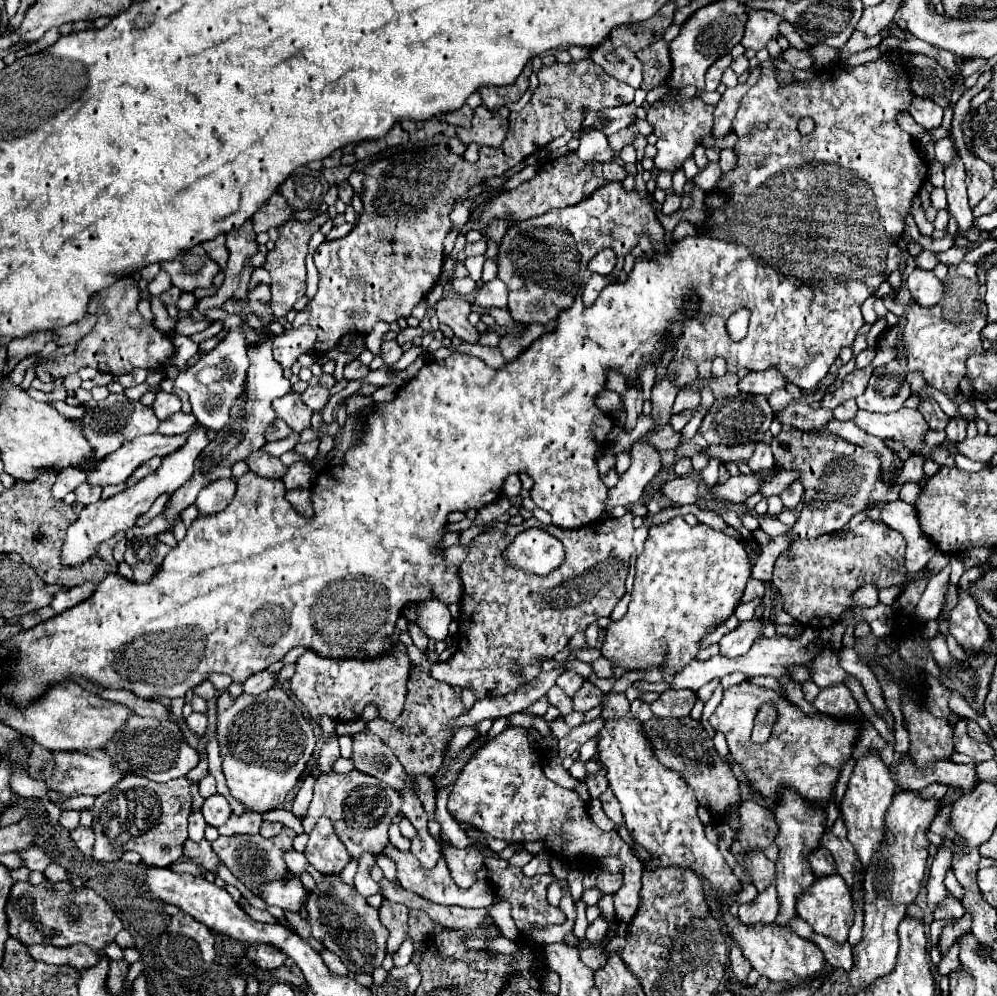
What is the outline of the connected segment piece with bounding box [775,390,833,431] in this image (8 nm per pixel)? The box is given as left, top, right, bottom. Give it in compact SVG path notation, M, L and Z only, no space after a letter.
M825 390L808 391L801 399L793 399L781 413L775 415L775 419L779 419L781 423L791 423L793 427L797 427L801 431L813 431L813 429L825 427L833 419L833 411L823 409L823 407L819 407L819 409L811 407L811 403L817 398L823 398L825 393Z

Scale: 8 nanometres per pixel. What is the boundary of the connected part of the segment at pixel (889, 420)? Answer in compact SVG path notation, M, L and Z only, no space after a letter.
M903 407L887 415L859 411L855 417L855 423L869 435L905 443L903 447L913 455L919 455L925 451L925 433L929 431L929 425L925 423L923 415L917 409Z

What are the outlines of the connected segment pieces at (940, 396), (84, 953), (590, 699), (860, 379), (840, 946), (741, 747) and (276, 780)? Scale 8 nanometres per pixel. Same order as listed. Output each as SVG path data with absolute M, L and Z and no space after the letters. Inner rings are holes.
M927 385L927 389L925 389L925 393L927 393L929 397L933 397L933 399L937 399L937 403L941 405L941 409L945 411L945 415L947 415L947 417L963 415L963 413L961 413L961 411L955 407L955 403L953 403L953 401L949 401L949 399L945 397L945 393L941 393L941 391L937 391L937 389L929 387L929 385Z
M75 943L69 947L55 947L55 945L25 945L27 953L35 961L51 963L51 965L71 965L75 969L87 969L99 961L99 955L83 943Z
M585 679L583 687L581 687L581 689L575 693L575 697L573 697L573 711L585 713L585 711L601 705L601 701L603 701L603 693L601 693L591 681Z
M881 347L877 351L877 357L873 359L873 363L867 369L855 369L853 373L843 377L843 395L849 397L849 399L861 395L865 391L865 387L869 383L869 377L871 377L871 373L877 365L881 365Z
M813 933L811 935L811 941L819 945L819 949L823 951L825 959L827 959L827 965L831 965L833 969L845 969L849 971L853 967L853 953L851 953L851 945L845 941L845 943L833 943L833 939L827 939L823 935L817 935Z
M741 683L725 689L723 701L709 717L709 723L713 725L713 729L725 733L733 759L739 759L743 773L751 783L755 783L755 789L771 807L775 805L779 795L777 791L783 785L793 787L809 803L817 807L827 807L827 801L839 777L839 769L845 759L851 757L851 747L859 733L859 727L853 721L837 721L825 715L807 717L785 695L779 695L765 687L757 687L753 683ZM769 701L777 709L777 721L773 725L769 741L763 745L755 745L751 741L753 719L761 705Z
M279 687L263 695L241 693L235 699L223 691L217 699L217 739L231 795L255 813L277 809L285 801L315 749L315 733L299 701Z

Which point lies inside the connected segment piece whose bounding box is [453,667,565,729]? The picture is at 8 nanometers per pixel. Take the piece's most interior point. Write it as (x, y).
(527, 695)

